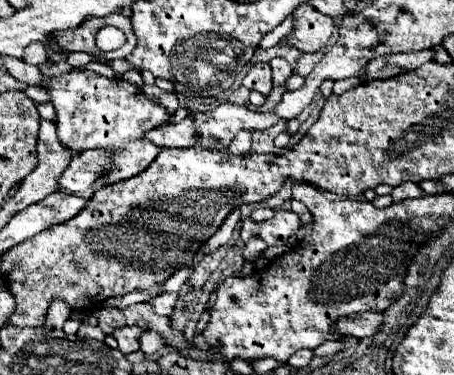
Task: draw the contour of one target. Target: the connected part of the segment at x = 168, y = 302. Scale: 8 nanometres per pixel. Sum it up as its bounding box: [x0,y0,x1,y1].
[149,292,177,316]

